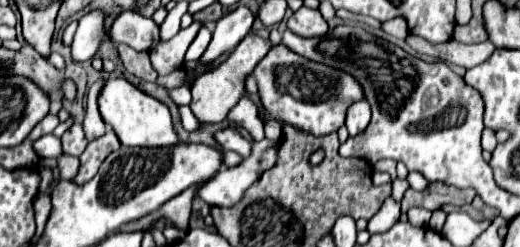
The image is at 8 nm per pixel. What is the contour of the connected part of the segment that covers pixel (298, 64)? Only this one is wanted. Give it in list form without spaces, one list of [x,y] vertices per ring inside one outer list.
[[[282,43],[268,51],[252,75],[258,81],[262,105],[276,121],[286,121],[316,137],[338,131],[344,125],[346,109],[362,99],[360,85],[348,73],[304,59]]]

